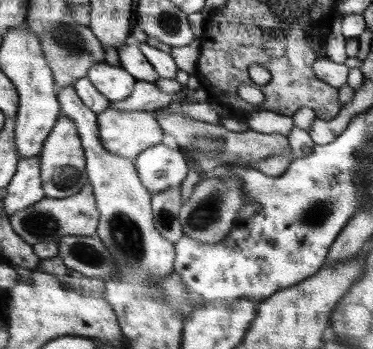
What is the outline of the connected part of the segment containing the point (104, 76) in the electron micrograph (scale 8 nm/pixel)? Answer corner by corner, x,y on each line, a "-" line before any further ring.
106,62
96,63
88,71
87,77
105,97
108,97
108,101
117,103
128,99
138,82
121,66
117,67

